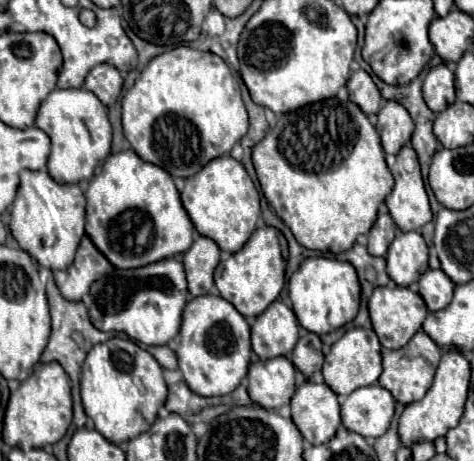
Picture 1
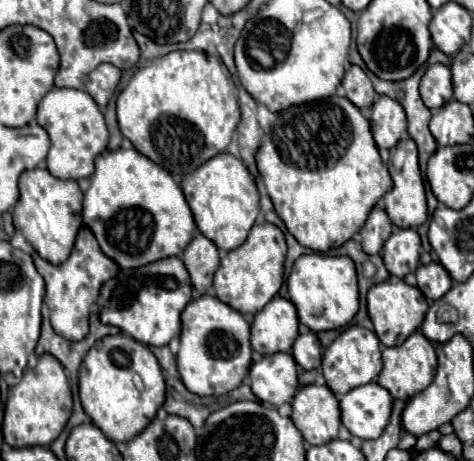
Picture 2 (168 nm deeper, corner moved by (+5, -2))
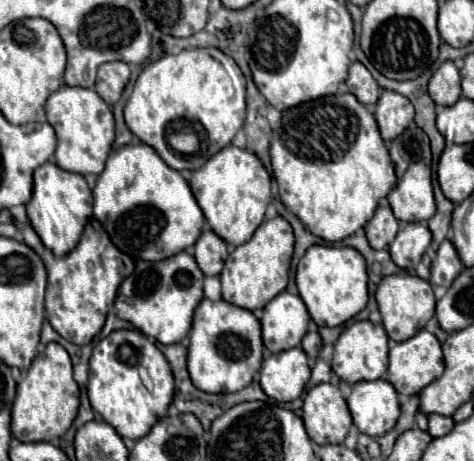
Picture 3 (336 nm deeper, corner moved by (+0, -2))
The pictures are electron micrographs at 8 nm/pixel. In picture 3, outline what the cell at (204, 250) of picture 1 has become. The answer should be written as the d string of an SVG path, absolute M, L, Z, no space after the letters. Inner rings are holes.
M209 228L195 242L195 262L205 276L217 276L227 258L227 244Z

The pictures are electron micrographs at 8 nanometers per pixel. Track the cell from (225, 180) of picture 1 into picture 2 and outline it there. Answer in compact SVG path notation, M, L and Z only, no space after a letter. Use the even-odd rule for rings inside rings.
M228 152L216 154L204 162L204 166L198 166L192 174L186 174L182 190L200 232L222 250L234 250L240 246L260 214L260 192L254 178L242 160Z

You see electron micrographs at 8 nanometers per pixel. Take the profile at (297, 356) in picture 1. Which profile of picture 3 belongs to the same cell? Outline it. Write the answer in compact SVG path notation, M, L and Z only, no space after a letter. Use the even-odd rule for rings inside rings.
M309 332L305 334L303 342L301 342L301 348L305 350L305 354L309 354L309 358L317 358L319 354L319 348L321 348L321 336L315 332Z

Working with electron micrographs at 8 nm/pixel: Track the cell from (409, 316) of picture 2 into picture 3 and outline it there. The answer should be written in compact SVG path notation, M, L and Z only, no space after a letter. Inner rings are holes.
M393 274L385 276L379 282L377 288L377 306L383 318L383 326L387 330L387 336L395 342L409 340L413 334L425 328L429 318L435 314L435 296L433 296L433 286L427 280L417 278L415 274Z

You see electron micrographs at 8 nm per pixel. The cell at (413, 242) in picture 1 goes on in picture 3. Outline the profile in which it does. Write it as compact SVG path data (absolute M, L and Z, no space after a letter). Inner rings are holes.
M419 222L401 224L395 240L389 244L391 260L399 268L413 272L415 266L421 262L421 256L427 250L429 242L431 242L431 232L427 226Z

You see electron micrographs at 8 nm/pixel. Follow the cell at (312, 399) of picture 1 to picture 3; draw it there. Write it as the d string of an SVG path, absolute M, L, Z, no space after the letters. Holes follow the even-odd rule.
M317 384L307 392L303 422L309 438L317 444L341 444L353 424L347 402L333 384Z

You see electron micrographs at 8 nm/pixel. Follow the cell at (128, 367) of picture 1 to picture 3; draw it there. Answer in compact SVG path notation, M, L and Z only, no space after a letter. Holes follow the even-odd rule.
M115 330L107 338L99 340L99 344L93 348L89 366L89 402L93 410L117 430L119 436L139 440L153 428L157 420L167 416L169 404L173 400L173 374L159 348L147 342L139 330Z

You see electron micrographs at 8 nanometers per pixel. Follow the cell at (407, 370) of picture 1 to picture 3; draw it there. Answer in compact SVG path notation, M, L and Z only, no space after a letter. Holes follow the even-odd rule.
M421 330L413 338L405 342L397 342L389 350L389 370L385 374L385 380L393 384L393 388L399 394L419 394L429 382L437 380L443 374L443 352L439 340L429 334L427 330Z

